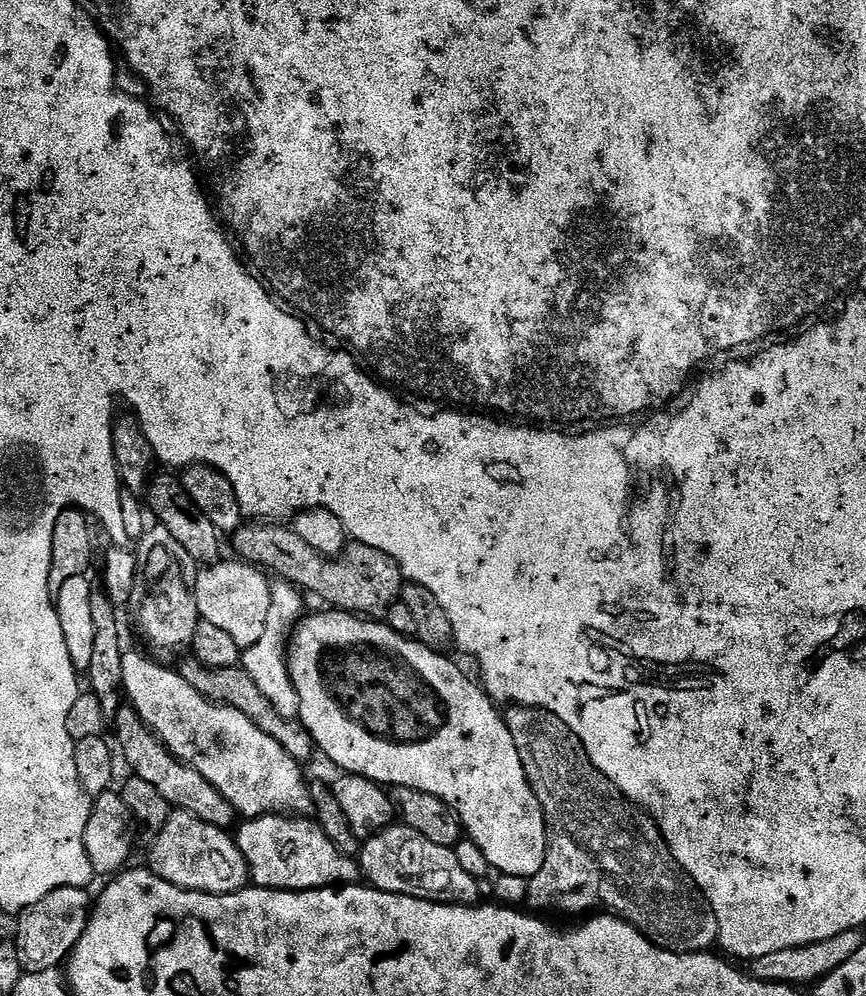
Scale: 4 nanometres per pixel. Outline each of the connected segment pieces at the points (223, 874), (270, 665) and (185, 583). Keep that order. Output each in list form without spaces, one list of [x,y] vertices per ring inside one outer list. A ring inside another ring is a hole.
[[[176,810],[169,815],[166,826],[159,828],[155,836],[156,841],[152,844],[147,863],[150,871],[166,882],[191,892],[209,892],[215,896],[239,892],[249,883],[246,862],[235,839],[225,829],[210,826],[189,812]]]
[[[276,582],[271,585],[272,597],[270,598],[270,612],[268,614],[268,629],[258,638],[254,646],[243,649],[242,666],[246,674],[256,677],[258,690],[270,698],[270,706],[278,710],[278,714],[286,720],[291,720],[297,715],[296,691],[292,685],[292,679],[288,673],[288,657],[286,649],[290,639],[290,633],[301,619],[300,612],[301,593],[292,585]]]
[[[152,526],[135,545],[134,555],[136,585],[127,602],[127,607],[132,608],[132,620],[136,623],[141,638],[154,651],[161,652],[164,656],[179,657],[191,649],[194,634],[202,623],[190,572],[188,576],[190,561],[186,550],[178,546],[170,530]]]

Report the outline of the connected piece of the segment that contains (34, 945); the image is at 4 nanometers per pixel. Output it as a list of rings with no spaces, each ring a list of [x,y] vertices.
[[[59,888],[46,894],[42,902],[19,913],[14,943],[24,972],[51,972],[67,961],[78,946],[78,938],[82,938],[94,907],[93,897],[88,894],[83,888]]]

